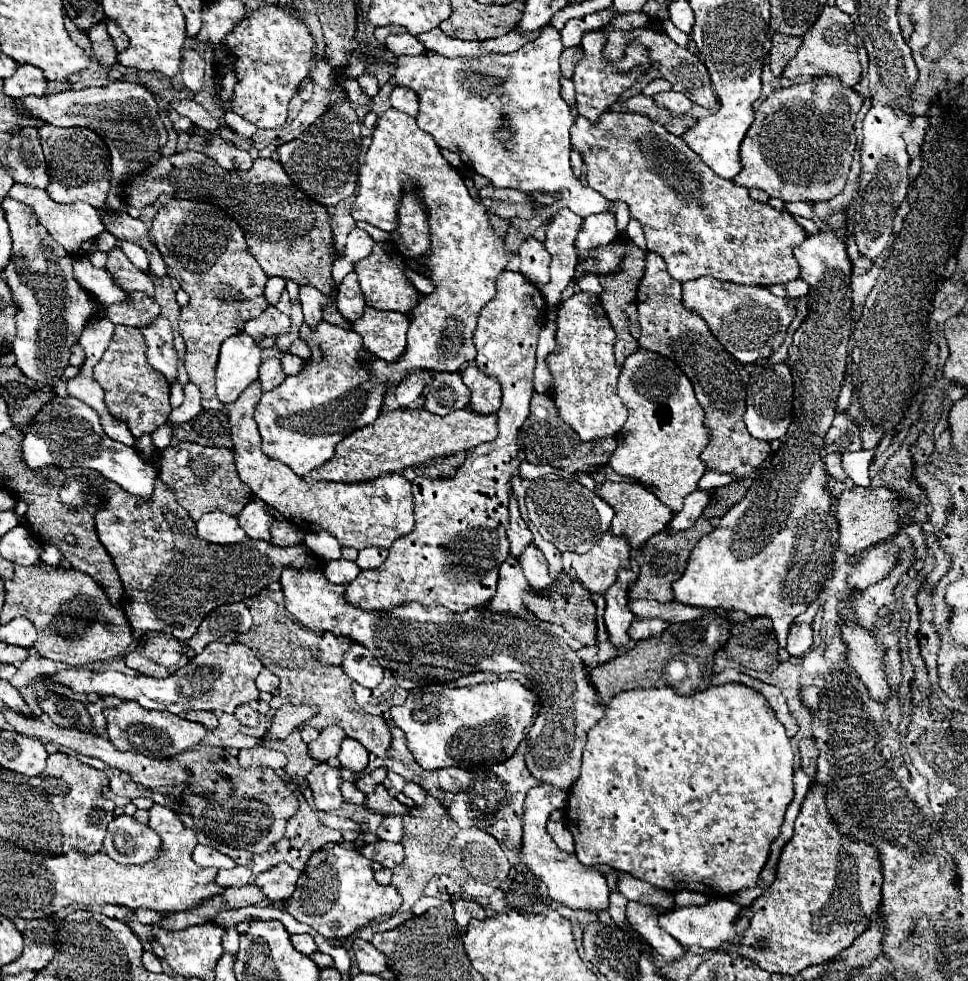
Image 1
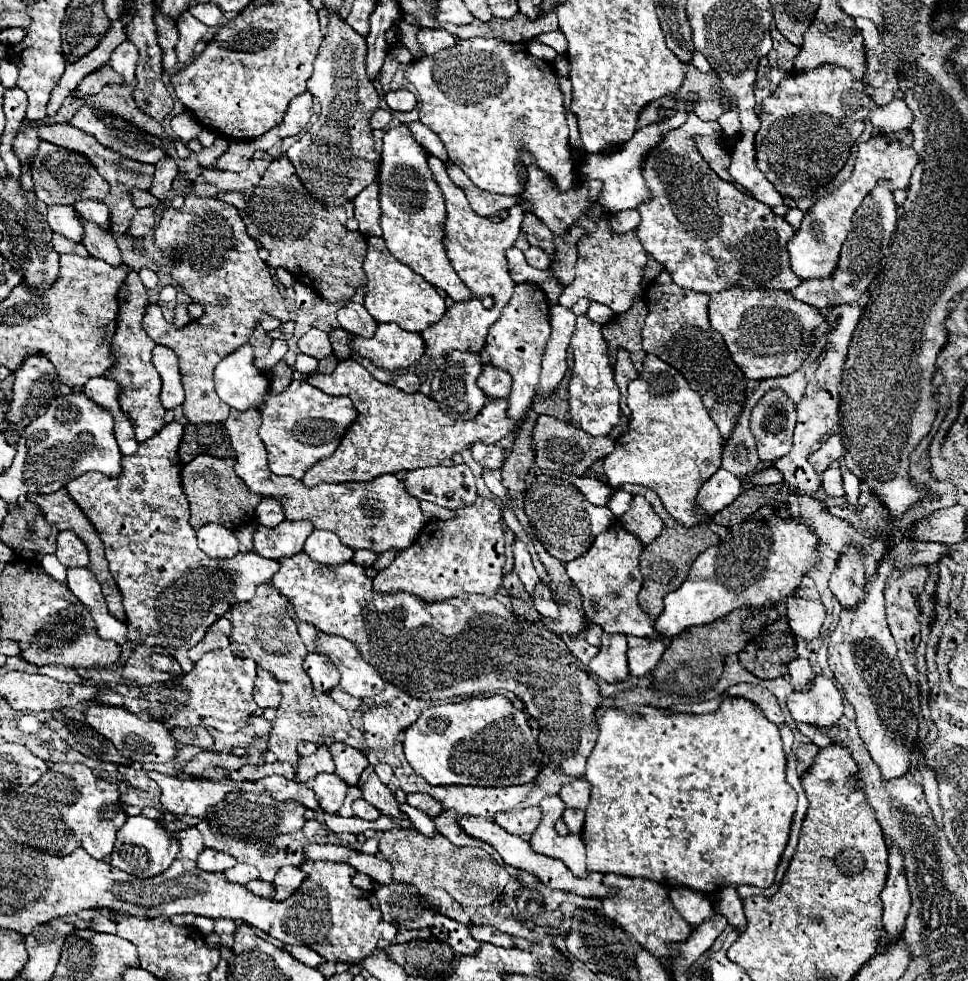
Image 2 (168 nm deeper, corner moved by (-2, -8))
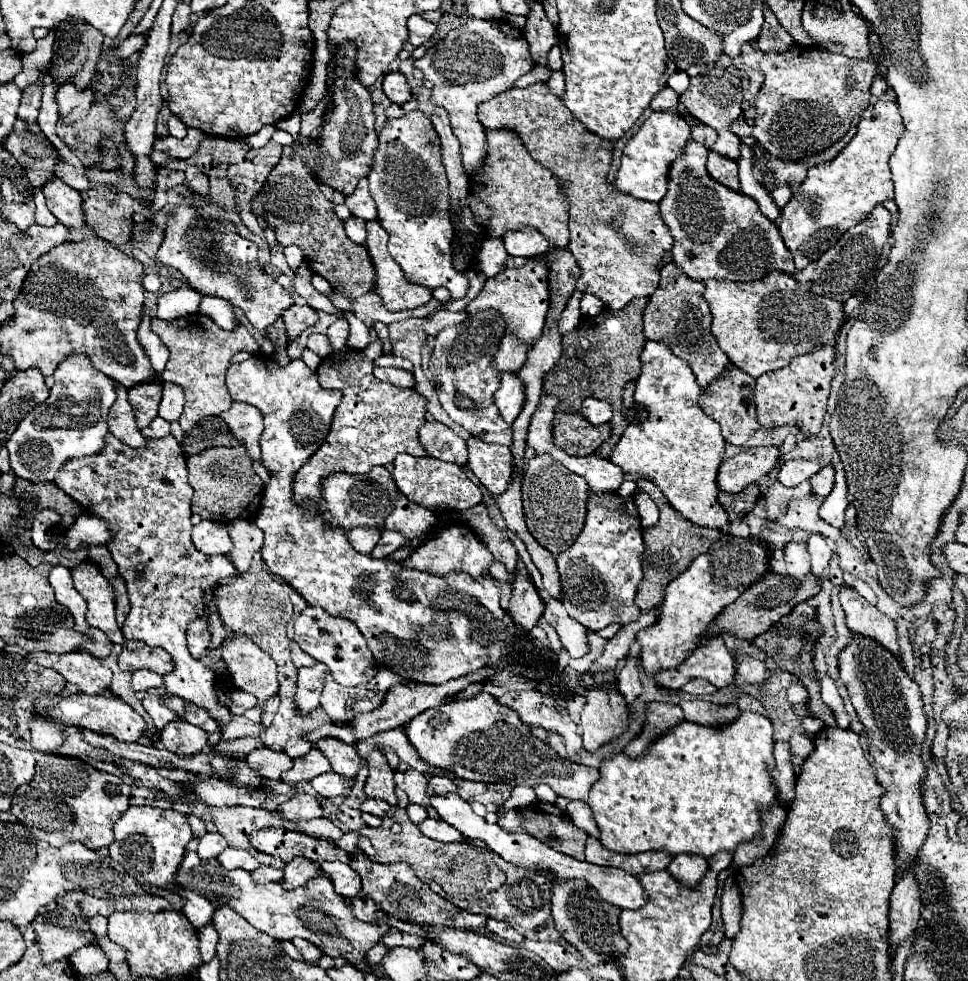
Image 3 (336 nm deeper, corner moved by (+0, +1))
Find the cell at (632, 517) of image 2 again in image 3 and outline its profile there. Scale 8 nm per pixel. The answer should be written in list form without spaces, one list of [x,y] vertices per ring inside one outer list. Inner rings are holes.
[[[637,488],[635,494],[633,494],[633,500],[635,500],[637,510],[639,510],[641,526],[643,526],[643,528],[651,528],[651,526],[655,526],[657,520],[659,520],[659,510],[657,510],[655,502],[649,498],[649,494],[643,492],[641,488]]]

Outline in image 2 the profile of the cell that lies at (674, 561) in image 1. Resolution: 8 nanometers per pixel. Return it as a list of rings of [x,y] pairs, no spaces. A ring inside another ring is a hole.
[[[659,505],[657,509],[653,509],[665,523],[661,535],[645,545],[643,553],[641,553],[641,573],[643,573],[643,589],[639,593],[639,605],[645,613],[649,613],[651,617],[659,617],[663,611],[663,597],[665,593],[675,591],[689,573],[691,563],[697,559],[699,553],[703,553],[707,547],[717,545],[719,537],[709,529],[709,525],[697,525],[697,527],[683,527],[681,523],[677,523],[665,509],[663,505]]]

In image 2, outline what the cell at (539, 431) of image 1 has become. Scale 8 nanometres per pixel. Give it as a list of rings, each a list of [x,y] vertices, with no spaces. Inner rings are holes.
[[[549,415],[537,417],[533,441],[535,441],[535,463],[541,469],[555,469],[555,471],[561,471],[567,475],[571,475],[571,473],[583,475],[597,459],[613,453],[613,447],[615,447],[615,441],[609,437],[591,437],[589,433],[575,427],[573,423],[563,423]]]

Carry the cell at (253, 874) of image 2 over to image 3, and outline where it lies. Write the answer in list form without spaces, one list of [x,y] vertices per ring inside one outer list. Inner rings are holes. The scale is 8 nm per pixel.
[[[227,848],[223,850],[223,854],[219,854],[219,864],[225,870],[235,870],[235,868],[243,868],[243,870],[255,870],[259,866],[259,862],[247,852],[247,850],[235,850],[235,848]]]

